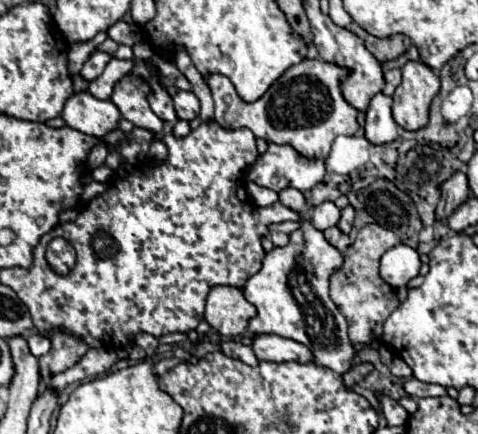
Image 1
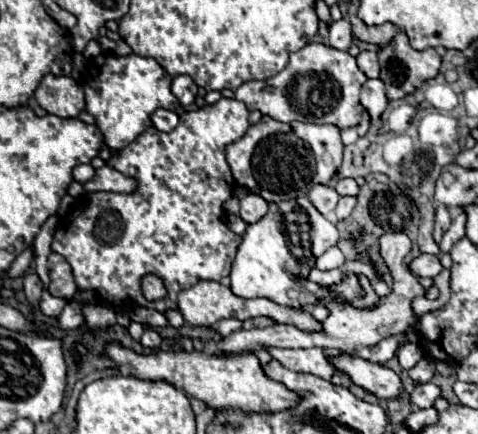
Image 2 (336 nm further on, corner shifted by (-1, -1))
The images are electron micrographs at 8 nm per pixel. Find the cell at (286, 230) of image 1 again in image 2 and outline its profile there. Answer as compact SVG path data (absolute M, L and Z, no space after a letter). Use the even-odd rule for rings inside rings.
M237 188L235 196L241 200L241 214L239 216L247 224L259 222L259 218L263 218L263 214L267 214L267 210L269 210L269 204L263 198L259 198L257 194L243 194L241 188Z

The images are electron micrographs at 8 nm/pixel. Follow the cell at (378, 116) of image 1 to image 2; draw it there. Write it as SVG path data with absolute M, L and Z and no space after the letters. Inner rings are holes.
M367 80L361 90L361 104L369 112L371 120L377 122L385 112L389 100L385 96L385 86L381 80Z

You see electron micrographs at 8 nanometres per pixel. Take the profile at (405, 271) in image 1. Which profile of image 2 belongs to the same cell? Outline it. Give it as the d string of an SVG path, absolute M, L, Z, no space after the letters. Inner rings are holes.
M419 254L417 258L413 258L413 260L409 262L409 270L411 270L415 276L421 276L421 278L433 278L433 276L437 276L443 268L441 268L437 256Z

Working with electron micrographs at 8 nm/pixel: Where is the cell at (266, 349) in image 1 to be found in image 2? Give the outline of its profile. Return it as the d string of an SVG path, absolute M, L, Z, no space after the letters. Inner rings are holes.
M353 354L329 356L329 362L337 372L347 374L353 384L365 388L377 398L385 398L385 400L395 398L403 388L399 376L393 370L385 368L383 364L375 364Z

